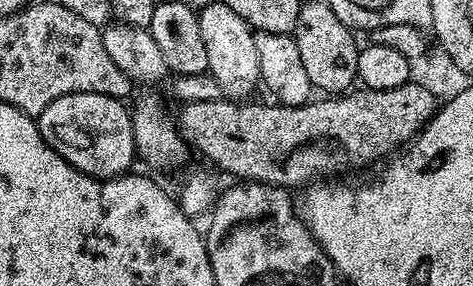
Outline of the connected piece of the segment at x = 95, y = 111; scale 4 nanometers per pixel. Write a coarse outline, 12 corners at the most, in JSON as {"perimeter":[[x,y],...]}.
{"perimeter":[[54,99],[42,139],[91,177],[127,174],[136,144],[125,102]]}

